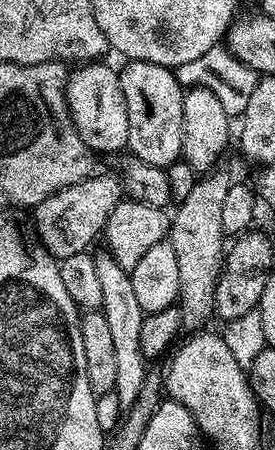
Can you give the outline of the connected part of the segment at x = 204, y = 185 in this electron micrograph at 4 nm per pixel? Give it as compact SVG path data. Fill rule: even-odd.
M210 171L191 187L191 195L176 206L177 214L171 217L168 240L175 247L175 260L179 262L179 283L181 296L179 308L181 323L186 330L197 331L210 316L214 316L213 296L216 294L217 278L221 275L223 264L223 246L227 241L223 233L222 208L231 177L225 173Z

